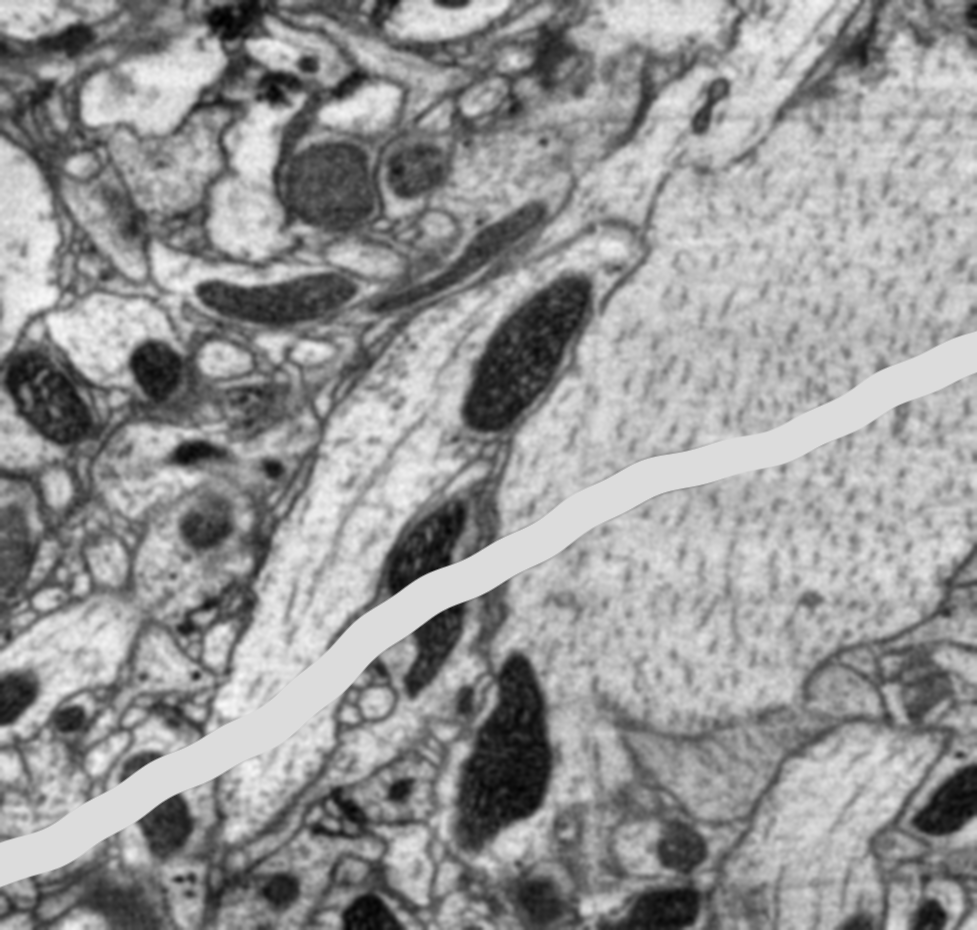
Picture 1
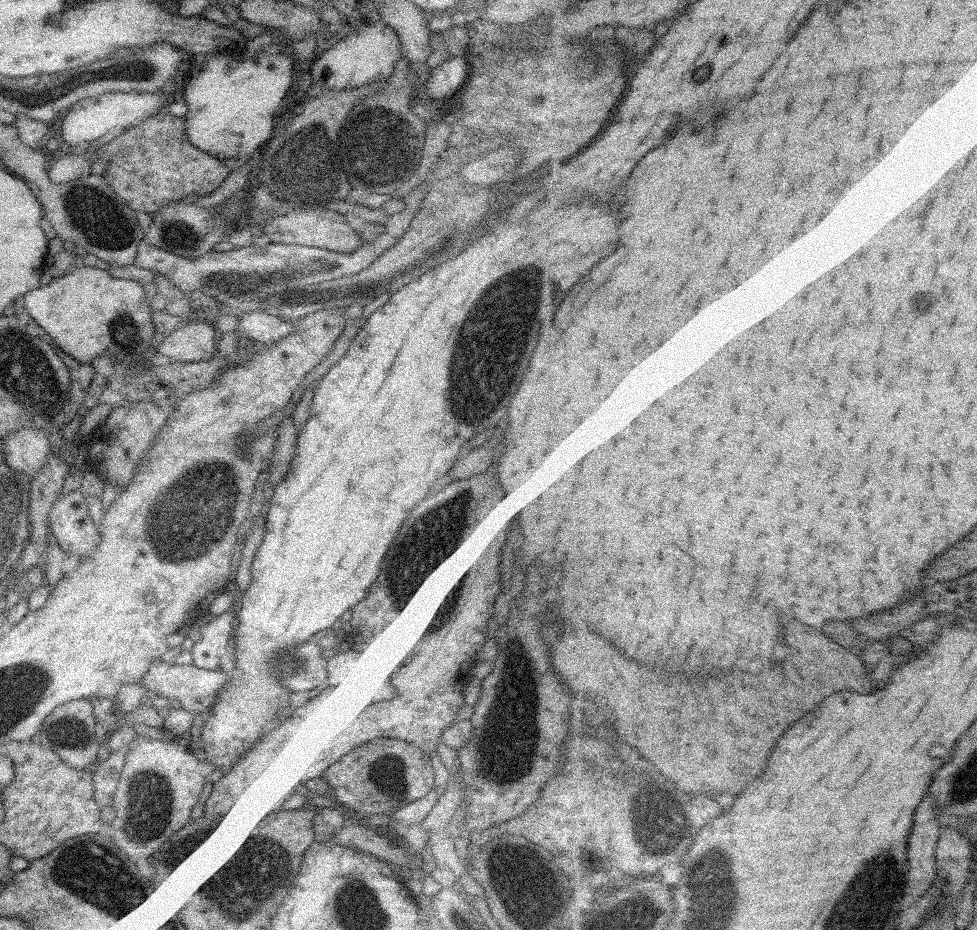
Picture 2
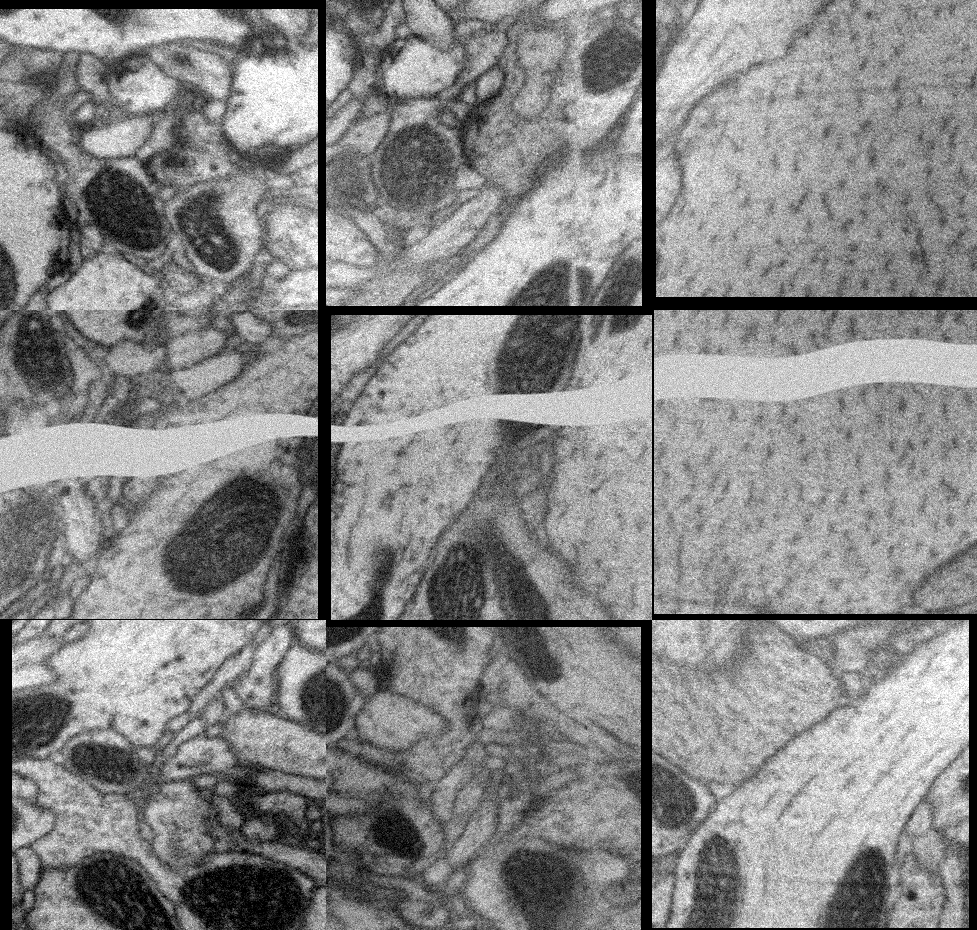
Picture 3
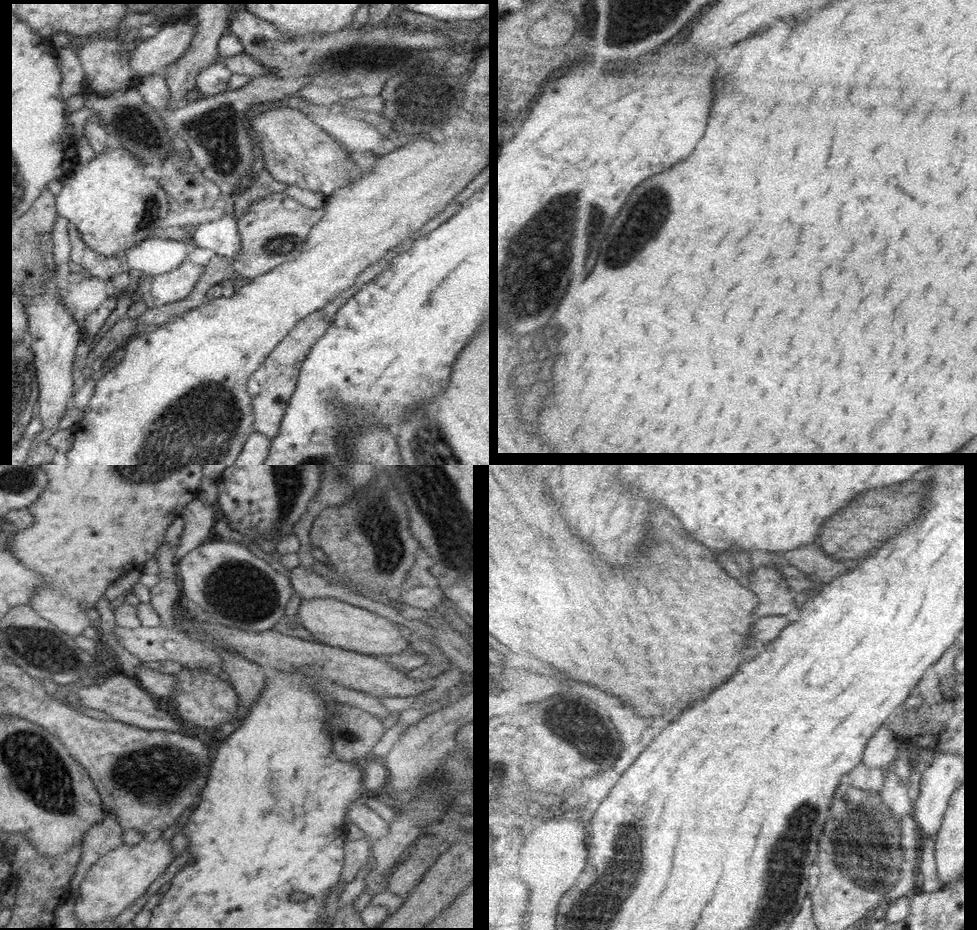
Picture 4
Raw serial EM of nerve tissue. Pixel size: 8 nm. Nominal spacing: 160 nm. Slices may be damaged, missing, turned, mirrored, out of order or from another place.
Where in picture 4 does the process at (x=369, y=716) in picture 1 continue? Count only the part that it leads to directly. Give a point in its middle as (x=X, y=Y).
(x=335, y=623)

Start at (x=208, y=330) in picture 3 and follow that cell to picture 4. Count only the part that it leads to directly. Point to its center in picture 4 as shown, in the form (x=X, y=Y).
(x=174, y=287)

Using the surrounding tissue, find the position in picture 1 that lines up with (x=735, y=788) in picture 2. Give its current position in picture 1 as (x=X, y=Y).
(x=739, y=803)

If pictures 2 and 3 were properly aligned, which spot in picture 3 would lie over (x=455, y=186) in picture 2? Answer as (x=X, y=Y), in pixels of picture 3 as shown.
(x=485, y=201)

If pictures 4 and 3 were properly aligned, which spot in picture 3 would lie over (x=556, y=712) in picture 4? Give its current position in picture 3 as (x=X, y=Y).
(x=629, y=778)

